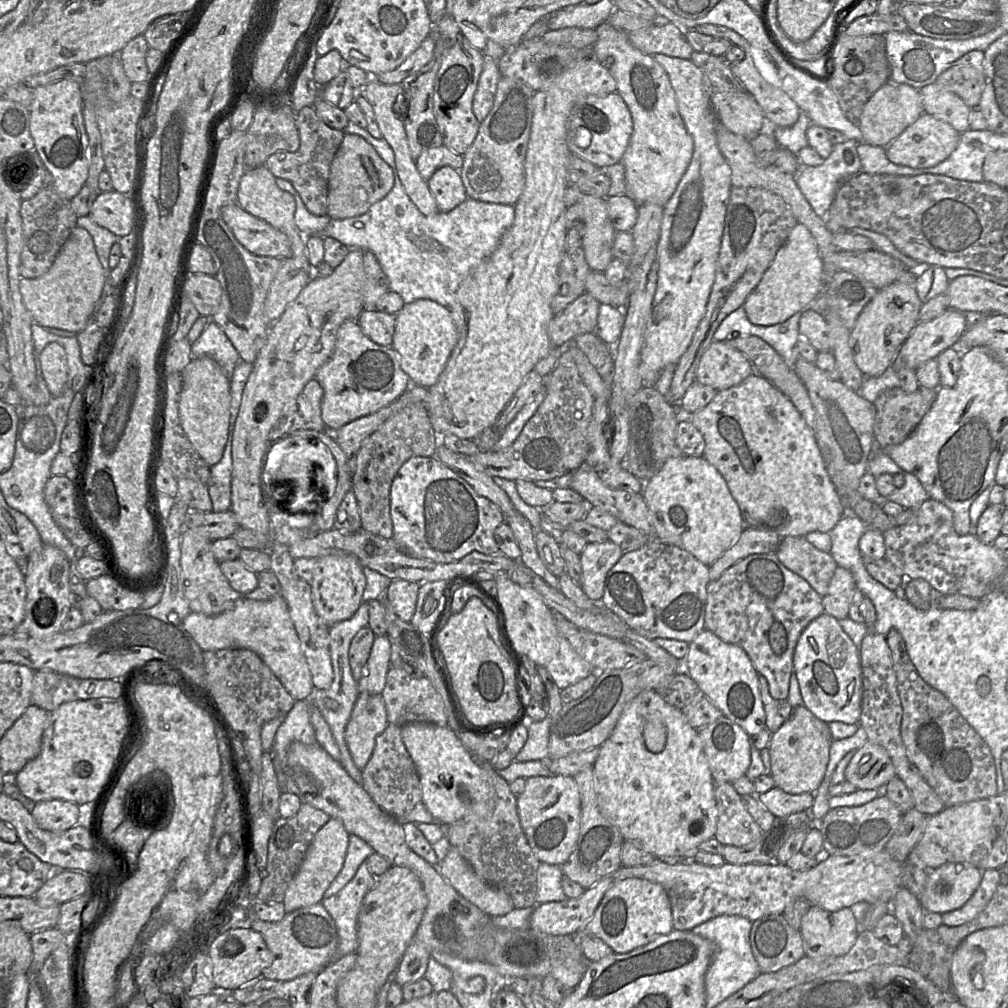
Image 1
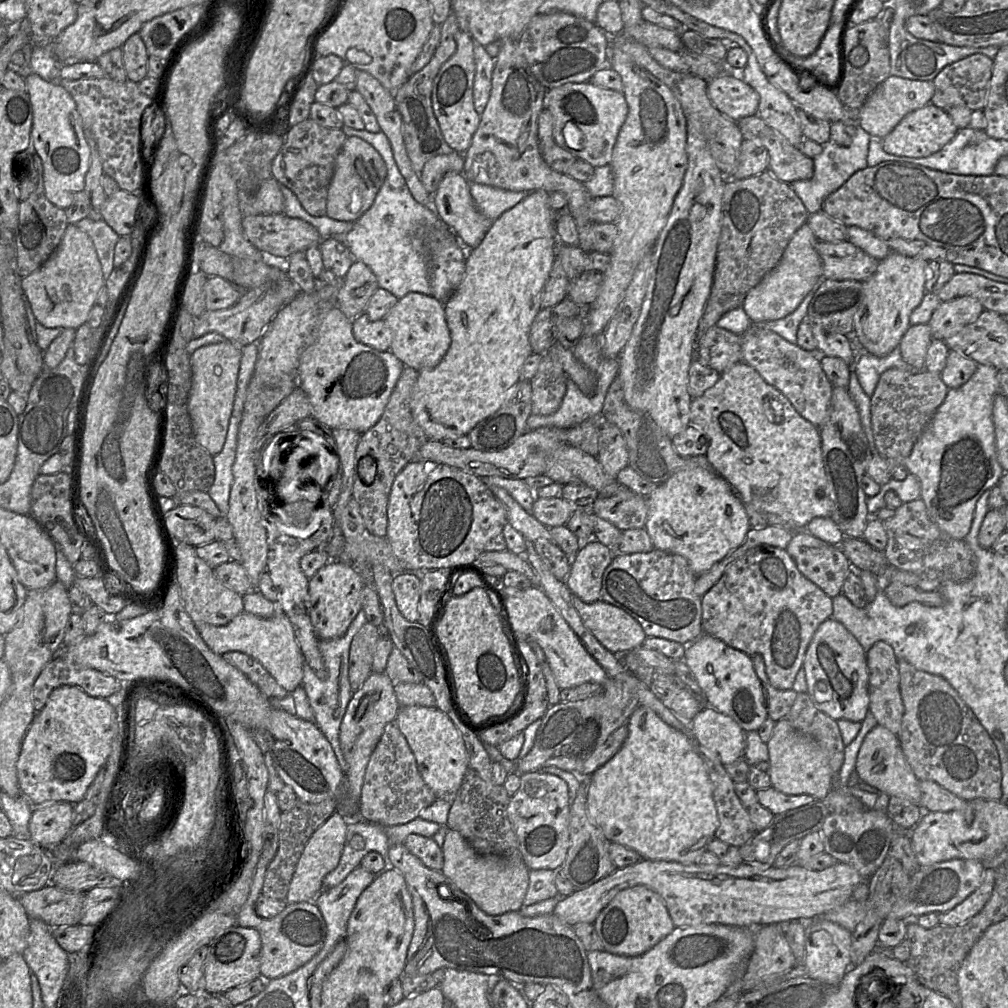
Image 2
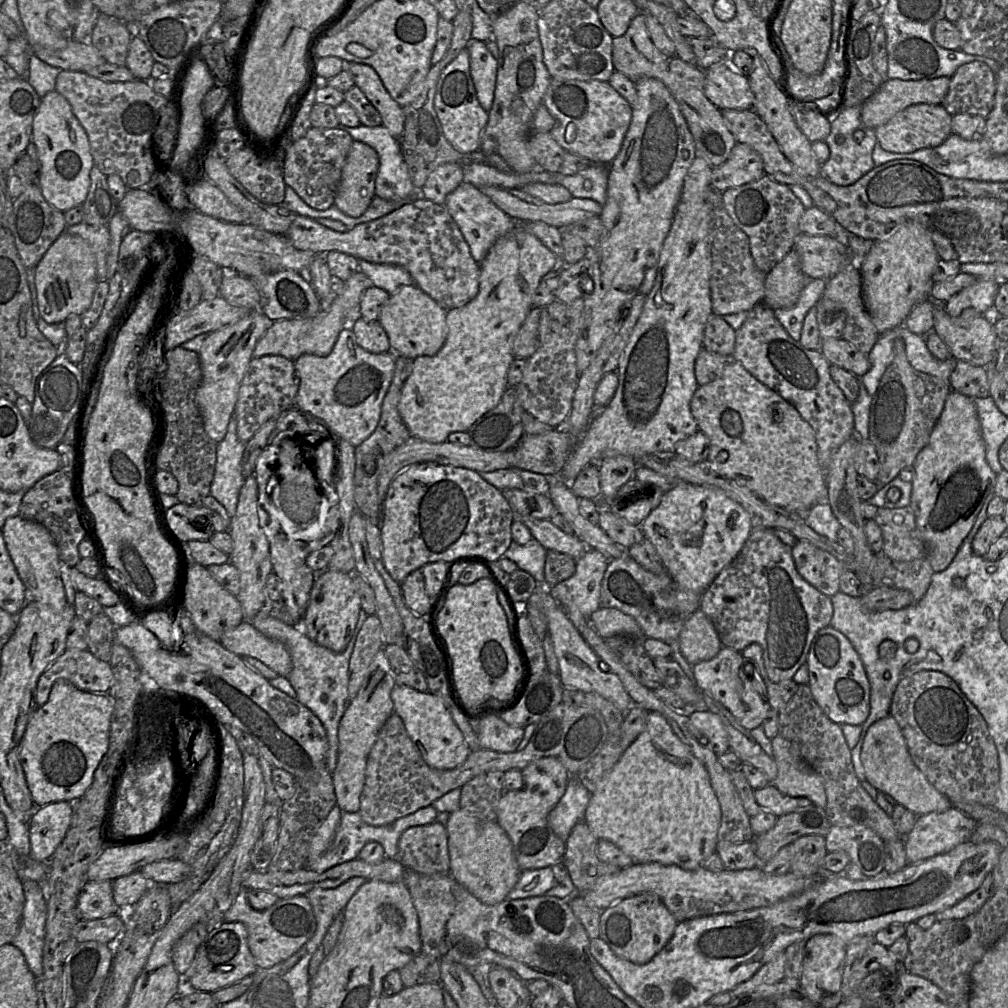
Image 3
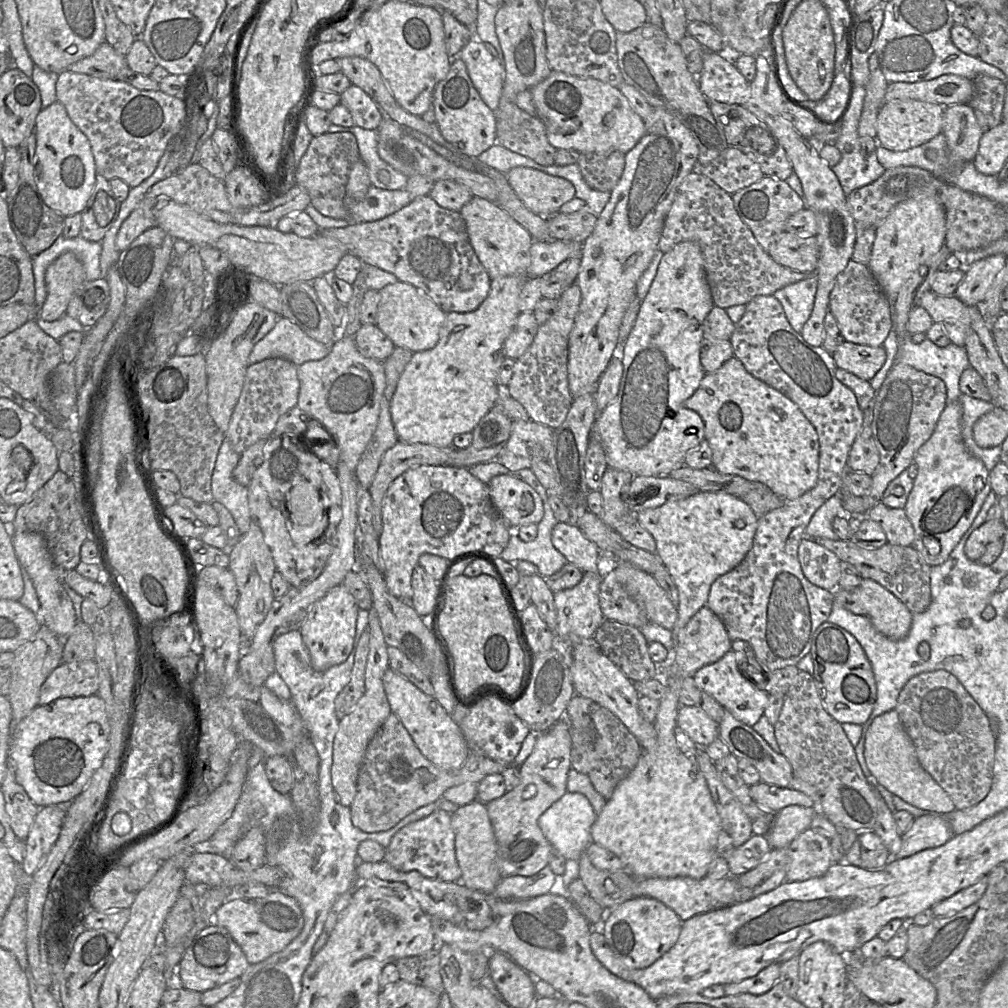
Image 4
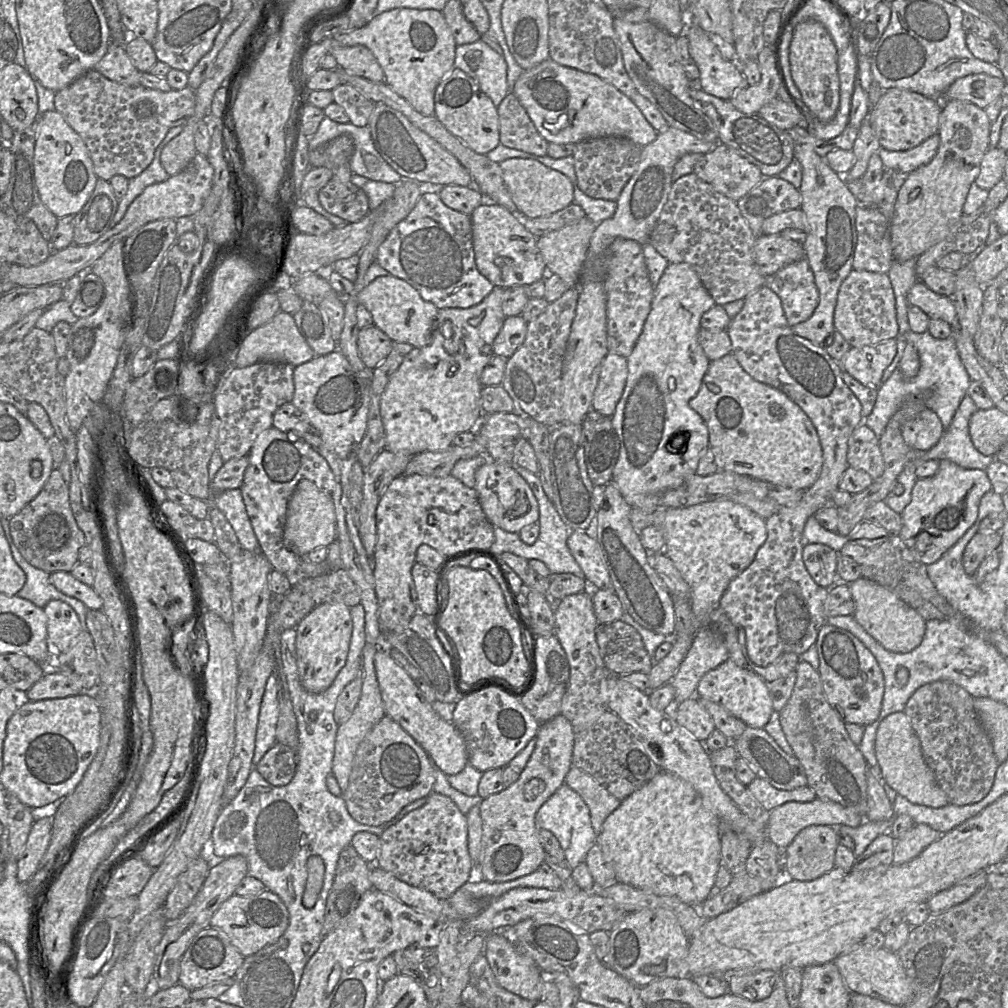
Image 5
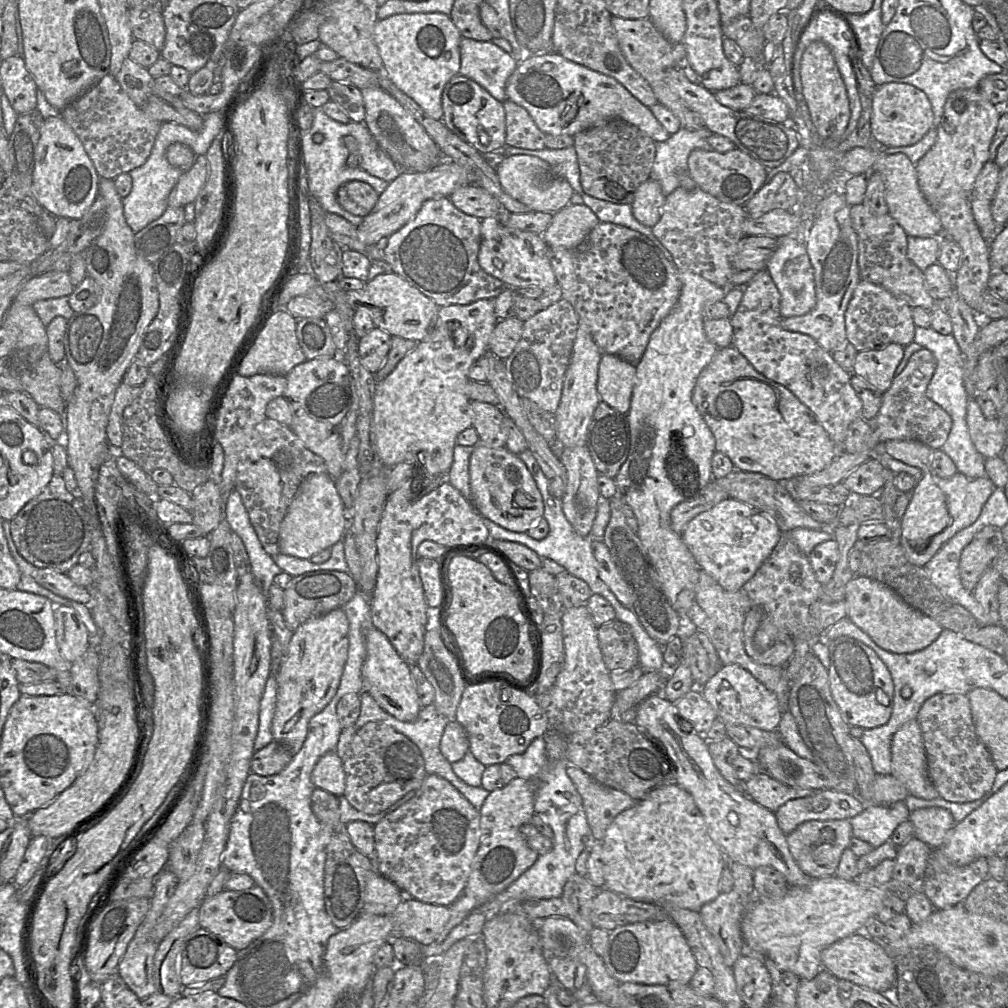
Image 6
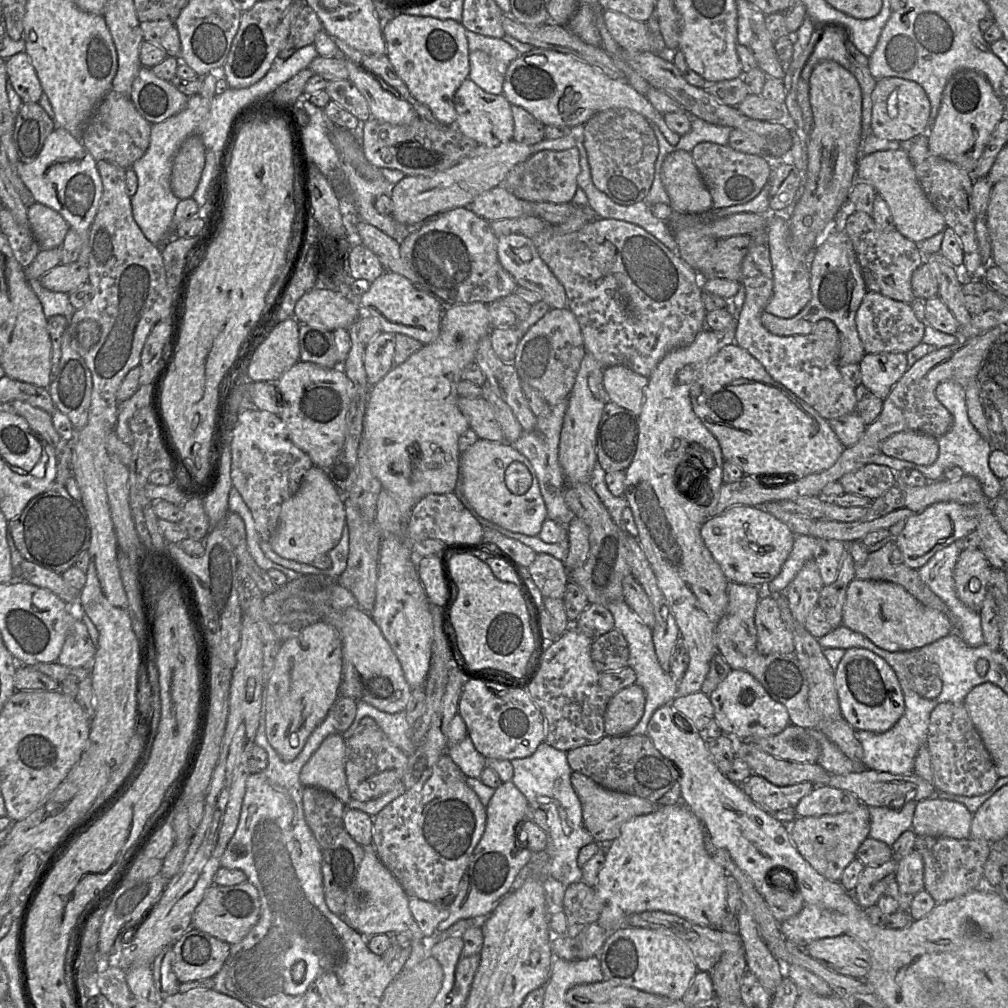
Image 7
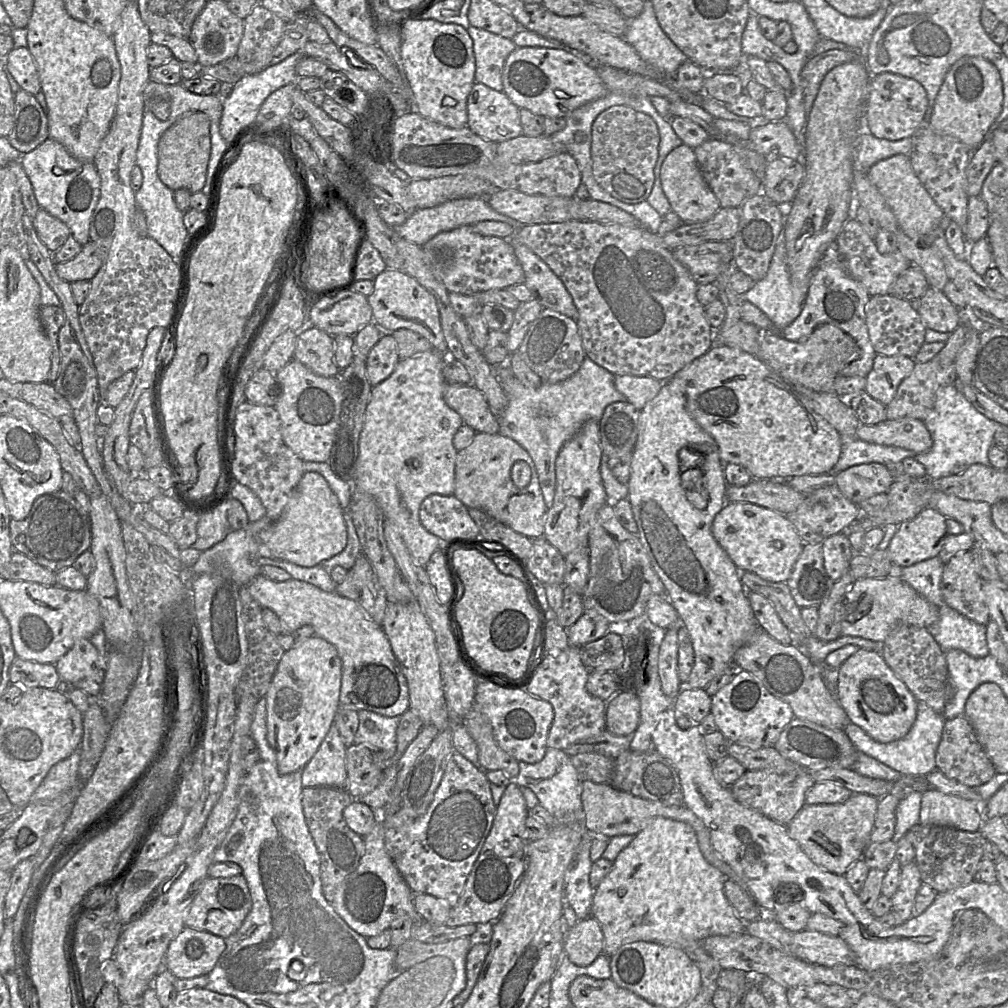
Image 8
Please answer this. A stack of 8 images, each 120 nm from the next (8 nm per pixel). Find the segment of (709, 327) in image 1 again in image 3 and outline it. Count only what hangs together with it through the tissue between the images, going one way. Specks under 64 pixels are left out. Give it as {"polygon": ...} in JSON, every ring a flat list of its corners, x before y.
{"polygon":[[770,176,738,187,729,188,722,192,724,208,733,220,749,238,750,252,756,267,768,273,793,248,795,238,801,233,799,221,806,210,801,201,795,196,789,185,776,182]]}

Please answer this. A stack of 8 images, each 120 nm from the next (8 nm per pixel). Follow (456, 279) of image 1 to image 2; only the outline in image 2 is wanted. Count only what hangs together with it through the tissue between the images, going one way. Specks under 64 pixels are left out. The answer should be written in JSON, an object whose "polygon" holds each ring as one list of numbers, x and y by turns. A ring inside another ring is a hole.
{"polygon":[[345,125,342,131,347,137,356,136,371,144,383,158,387,176,372,207,353,223,345,237,338,237,338,241,348,247,356,261,362,261,372,270,380,288,389,291,397,299,410,292,431,295,425,233,440,220,438,215,432,206,424,206,413,198,398,169,391,144,382,131,371,133],[474,182,468,183,477,209,491,221,498,219,504,212,513,208,530,193,527,191,509,191]]}

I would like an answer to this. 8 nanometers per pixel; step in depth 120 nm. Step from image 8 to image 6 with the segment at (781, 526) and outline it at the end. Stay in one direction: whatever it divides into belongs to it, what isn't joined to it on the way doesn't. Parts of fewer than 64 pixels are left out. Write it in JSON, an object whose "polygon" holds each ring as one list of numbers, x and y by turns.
{"polygon":[[727,498,695,516,681,537,700,568,727,591,741,590,781,539,781,530,765,514,733,498]]}

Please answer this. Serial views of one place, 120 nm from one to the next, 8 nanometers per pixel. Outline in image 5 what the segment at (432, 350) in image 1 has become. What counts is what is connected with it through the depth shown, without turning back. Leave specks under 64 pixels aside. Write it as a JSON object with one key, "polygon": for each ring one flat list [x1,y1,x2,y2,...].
{"polygon":[[392,275,377,277,361,291,357,291,355,298,358,304,365,306,371,313,374,326,383,331,393,343,407,343,414,348,421,348,430,342,439,309,431,302,423,300,419,292,405,280]]}

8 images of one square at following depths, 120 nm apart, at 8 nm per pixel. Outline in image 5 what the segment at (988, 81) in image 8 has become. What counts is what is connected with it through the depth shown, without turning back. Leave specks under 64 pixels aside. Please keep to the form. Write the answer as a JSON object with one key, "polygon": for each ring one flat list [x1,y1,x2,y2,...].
{"polygon":[[947,100,942,105,938,135,940,143,935,157,927,165,921,166,905,176,898,189,894,212,890,219,890,241,895,262,918,258,929,248,945,239,963,216,963,207,971,185,980,172,981,162,990,148,989,120,984,109,961,101]]}

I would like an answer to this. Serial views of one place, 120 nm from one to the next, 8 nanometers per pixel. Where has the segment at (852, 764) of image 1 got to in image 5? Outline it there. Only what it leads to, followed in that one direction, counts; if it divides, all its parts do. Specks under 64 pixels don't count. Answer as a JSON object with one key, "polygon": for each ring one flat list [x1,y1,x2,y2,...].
{"polygon":[[894,712,880,722,876,734,875,752,885,783,897,794,914,804,931,808,941,808,949,803,947,795,925,762,920,740,904,712]]}

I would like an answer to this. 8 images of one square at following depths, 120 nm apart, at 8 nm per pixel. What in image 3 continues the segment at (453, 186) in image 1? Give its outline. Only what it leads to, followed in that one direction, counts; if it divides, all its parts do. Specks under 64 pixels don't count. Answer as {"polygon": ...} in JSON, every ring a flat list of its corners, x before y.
{"polygon":[[462,182,445,200,445,208,458,225,473,259,480,264,494,243,512,231,518,223,500,210,489,197,470,183]]}

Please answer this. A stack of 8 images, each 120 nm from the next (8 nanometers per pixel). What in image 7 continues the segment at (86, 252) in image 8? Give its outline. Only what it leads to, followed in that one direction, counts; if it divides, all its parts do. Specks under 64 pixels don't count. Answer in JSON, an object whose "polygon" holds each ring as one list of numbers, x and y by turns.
{"polygon":[[74,262,68,265,59,264,45,273,40,279,40,284,54,292,69,294,81,284,88,282,89,273,87,265]]}

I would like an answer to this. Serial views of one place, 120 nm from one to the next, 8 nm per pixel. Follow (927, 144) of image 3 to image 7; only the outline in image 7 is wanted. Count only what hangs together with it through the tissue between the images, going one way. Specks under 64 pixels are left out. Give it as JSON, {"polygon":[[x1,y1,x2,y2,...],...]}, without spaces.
{"polygon":[[898,77,876,80,872,92,872,116,870,133,880,139,905,142,925,134,931,112,930,100,918,83]]}

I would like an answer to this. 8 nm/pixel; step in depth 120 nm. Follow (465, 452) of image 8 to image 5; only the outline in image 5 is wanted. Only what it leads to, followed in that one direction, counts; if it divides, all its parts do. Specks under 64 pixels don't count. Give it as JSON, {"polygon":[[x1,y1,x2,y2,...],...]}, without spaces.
{"polygon":[[493,460,486,462,475,472,474,490,485,516,494,527,519,533,523,527,539,520,538,501,513,464]]}

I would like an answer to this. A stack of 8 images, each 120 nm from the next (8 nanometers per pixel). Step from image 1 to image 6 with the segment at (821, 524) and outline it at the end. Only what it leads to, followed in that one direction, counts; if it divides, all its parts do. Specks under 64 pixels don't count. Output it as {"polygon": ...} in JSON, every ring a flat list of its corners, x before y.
{"polygon":[[732,345,719,349,700,373,692,402,715,437,716,451,726,455,737,470,762,474,775,481,812,475,824,470,839,450,813,412,786,387,759,373]]}

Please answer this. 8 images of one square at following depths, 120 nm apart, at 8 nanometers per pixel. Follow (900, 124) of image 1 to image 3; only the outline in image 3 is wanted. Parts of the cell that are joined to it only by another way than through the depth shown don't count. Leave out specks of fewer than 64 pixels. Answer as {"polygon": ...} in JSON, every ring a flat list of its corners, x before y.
{"polygon":[[947,76,921,80,885,79,862,105,862,124,876,129,911,105,941,104,949,83,950,77]]}

